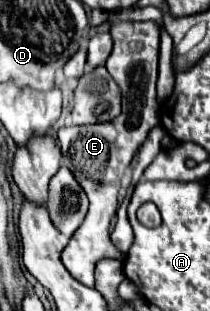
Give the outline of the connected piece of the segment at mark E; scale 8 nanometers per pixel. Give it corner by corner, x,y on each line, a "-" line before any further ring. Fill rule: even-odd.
122,22
110,28
114,50
106,62
112,78
122,84
122,114
110,122
66,126
58,130
58,140
66,156
66,166
78,178
90,200
90,210
74,232
72,240
62,252
62,264
80,284
94,288
94,270
100,258
120,258
120,250
110,240
110,220
118,210
120,178
130,166
138,146
146,140
148,132
160,124
160,105
156,98
158,76
160,24
148,22

